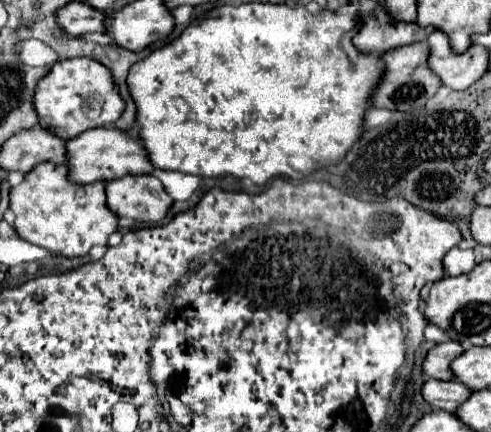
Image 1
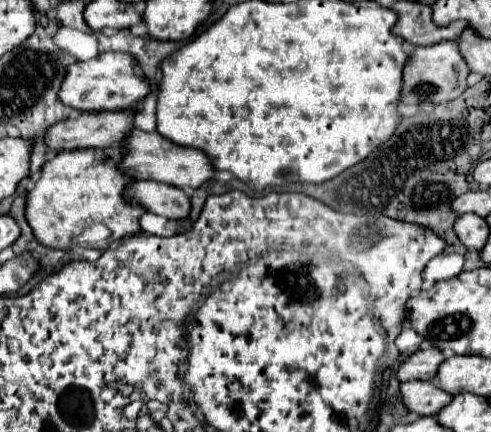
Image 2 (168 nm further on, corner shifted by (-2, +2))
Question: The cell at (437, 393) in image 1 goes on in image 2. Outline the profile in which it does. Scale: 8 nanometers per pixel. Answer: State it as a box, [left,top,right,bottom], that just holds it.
[401,381,451,415]

